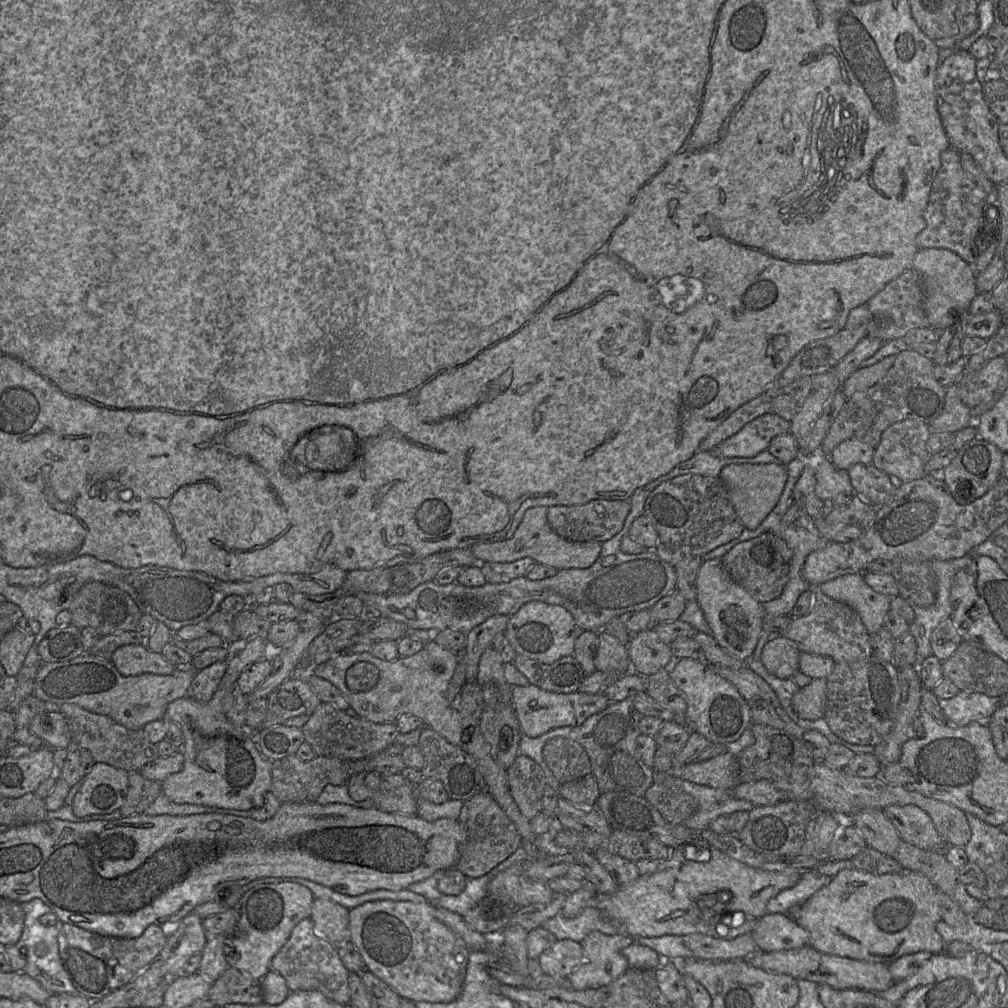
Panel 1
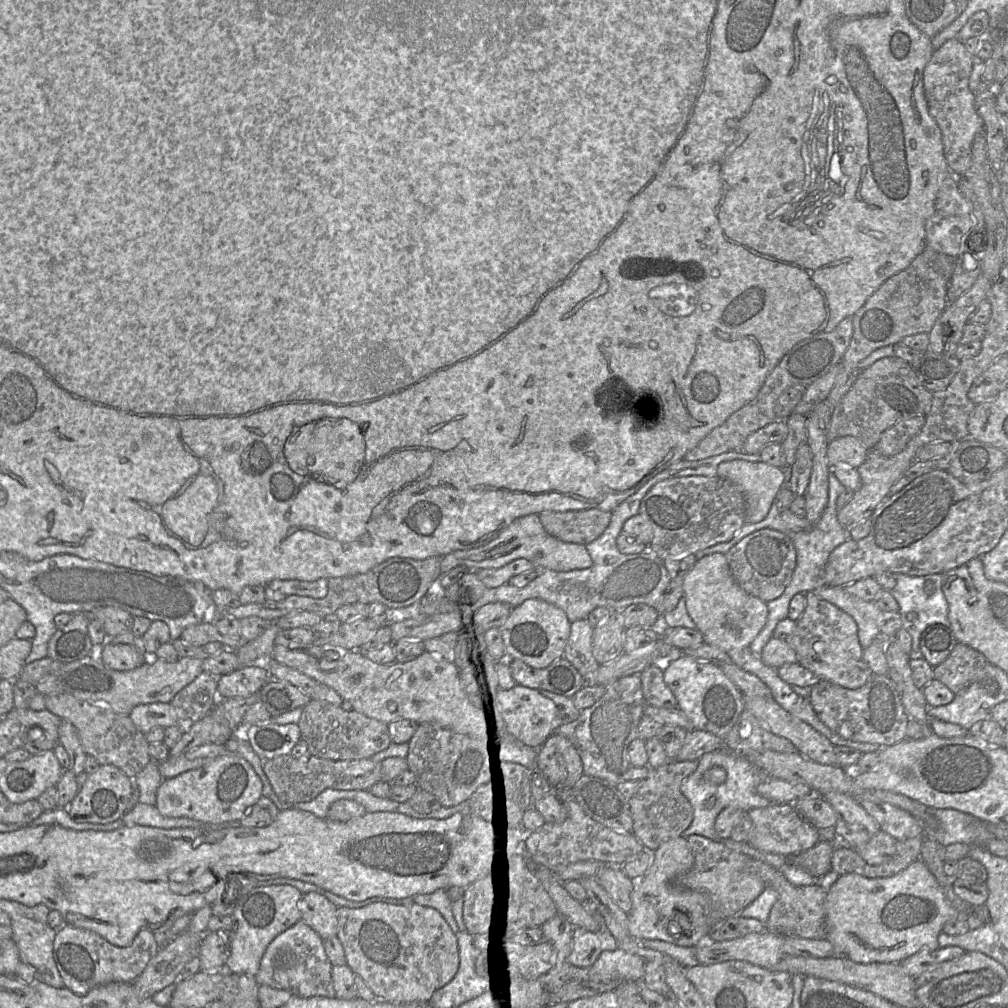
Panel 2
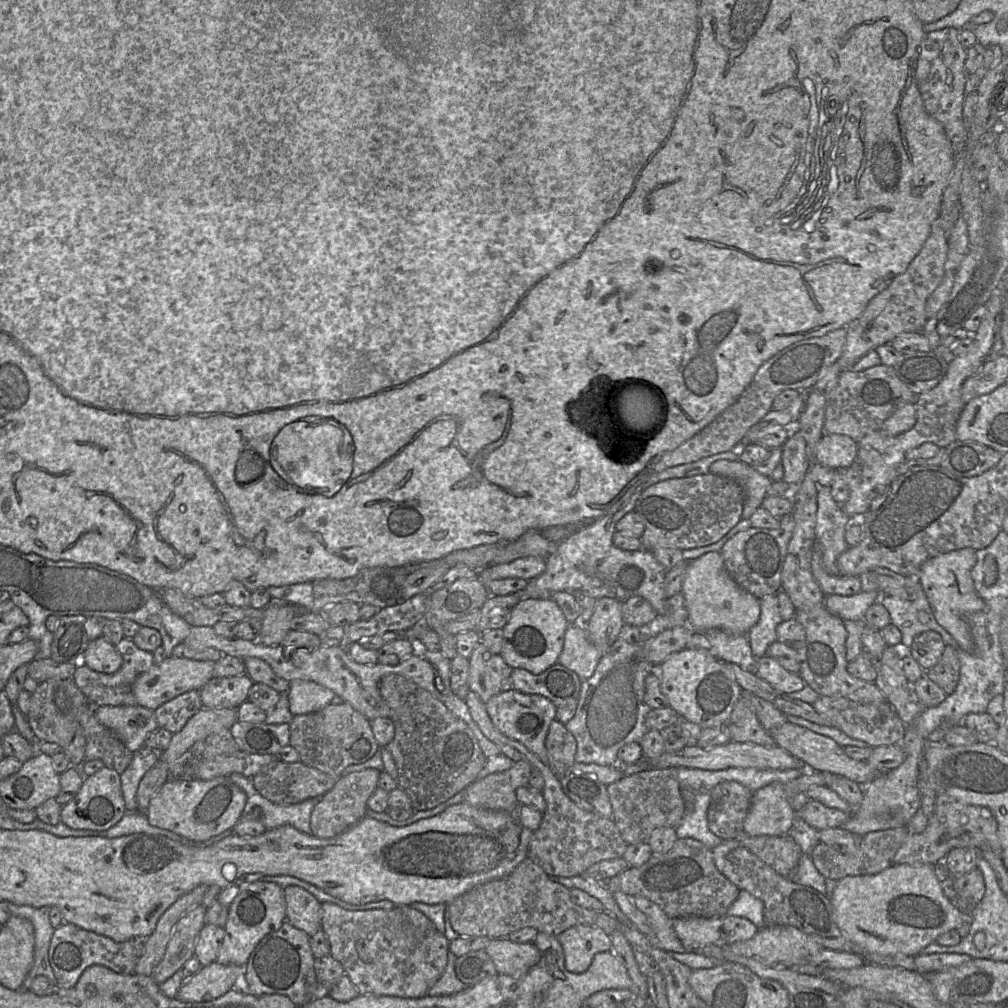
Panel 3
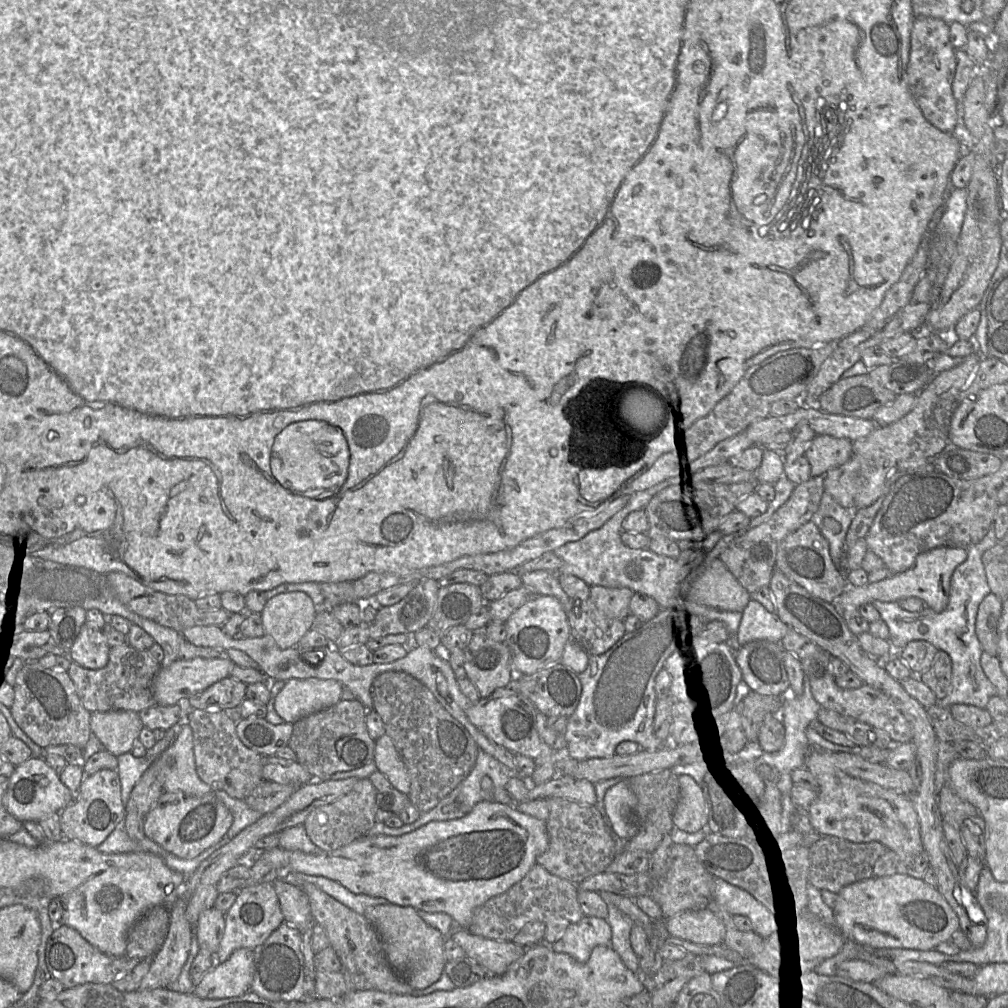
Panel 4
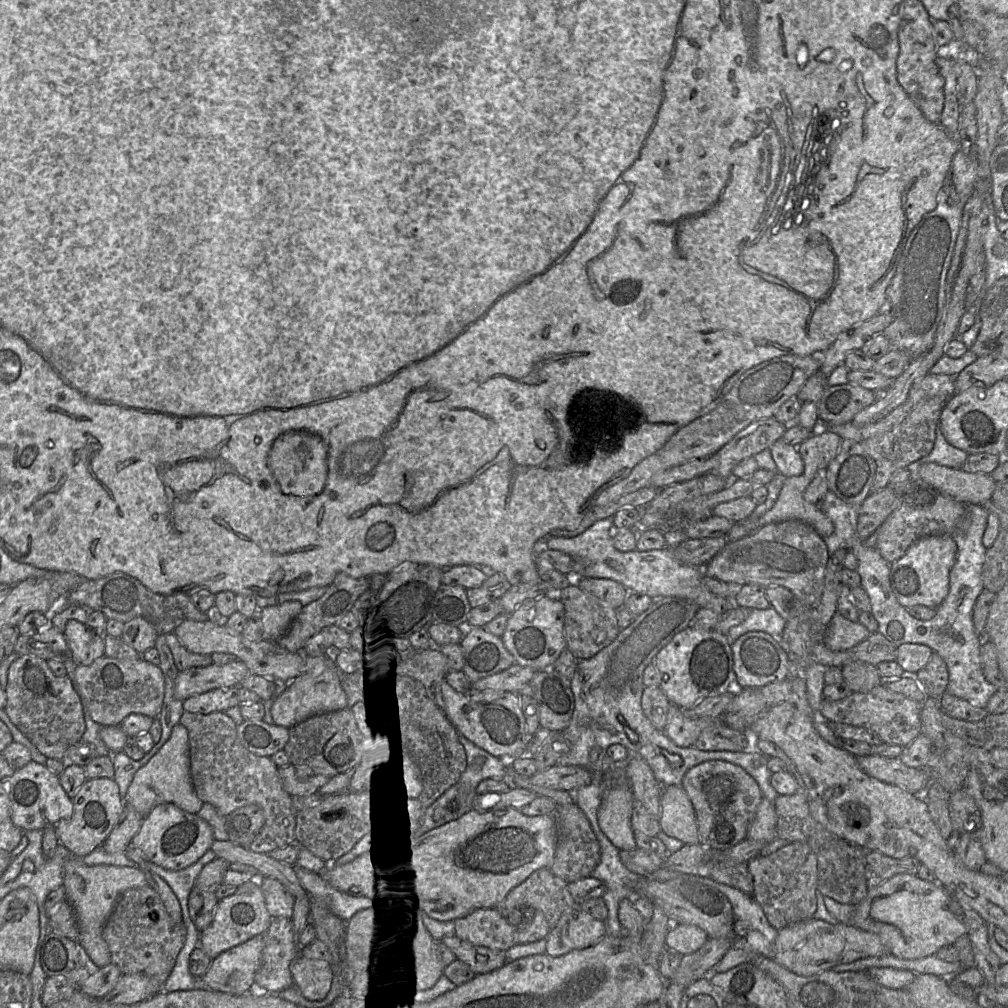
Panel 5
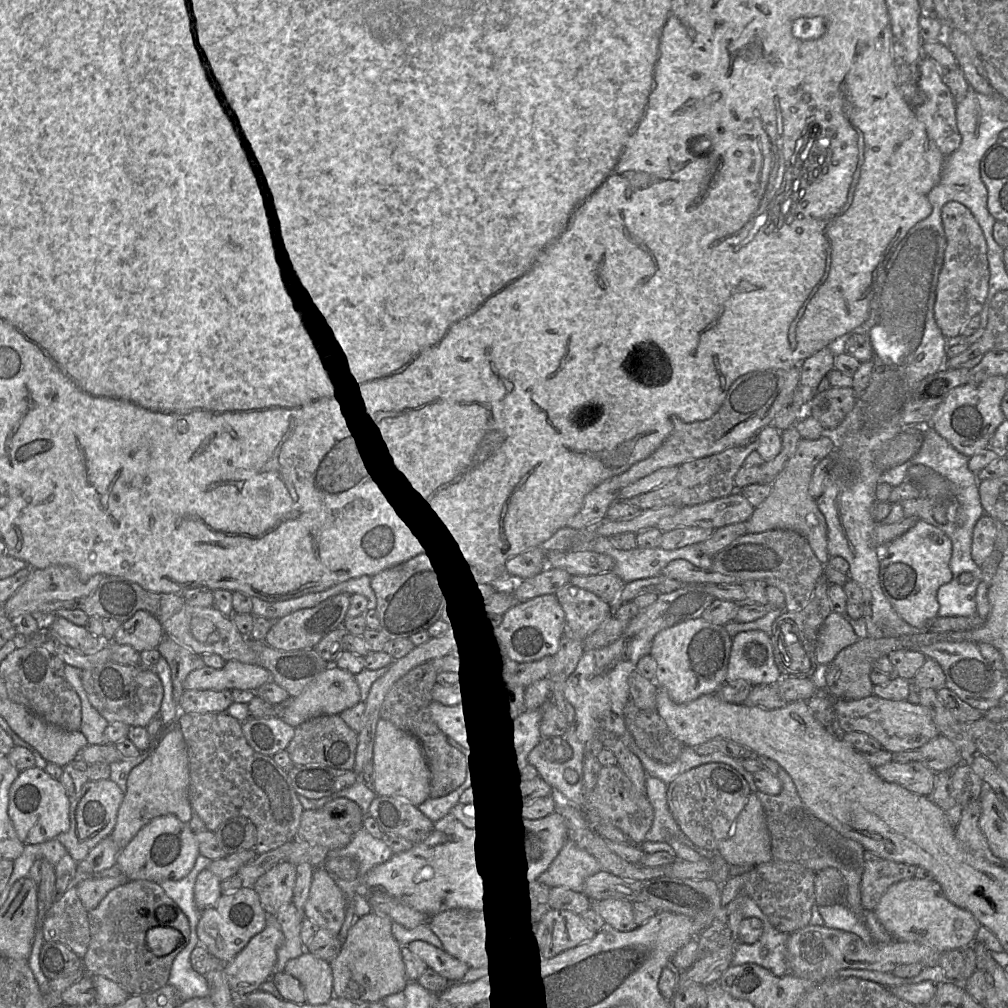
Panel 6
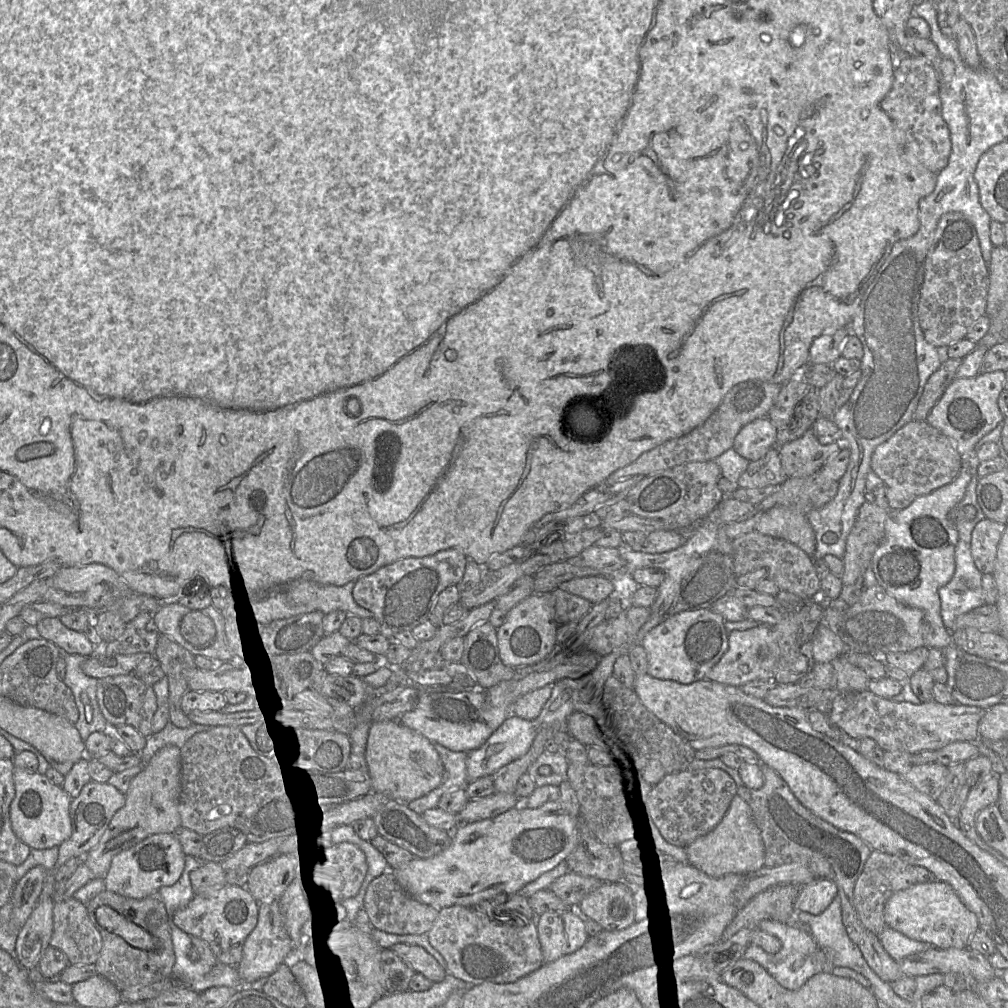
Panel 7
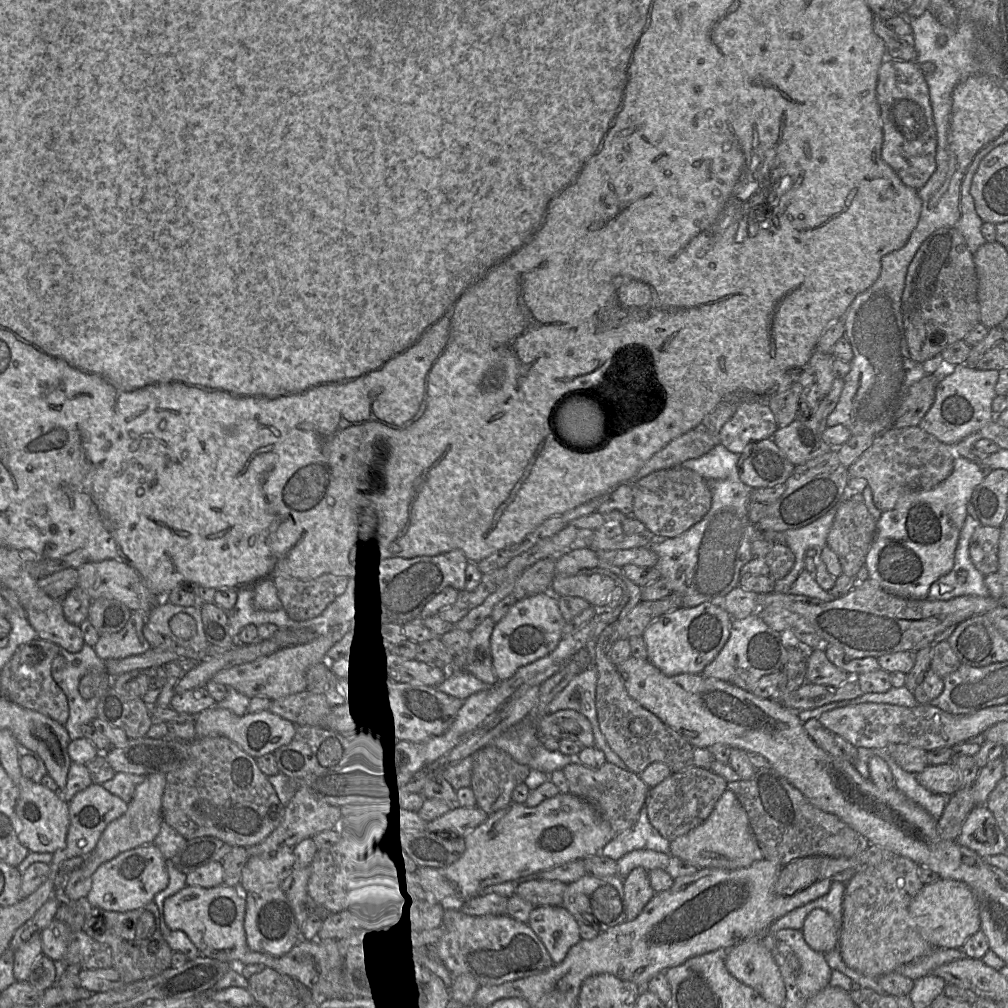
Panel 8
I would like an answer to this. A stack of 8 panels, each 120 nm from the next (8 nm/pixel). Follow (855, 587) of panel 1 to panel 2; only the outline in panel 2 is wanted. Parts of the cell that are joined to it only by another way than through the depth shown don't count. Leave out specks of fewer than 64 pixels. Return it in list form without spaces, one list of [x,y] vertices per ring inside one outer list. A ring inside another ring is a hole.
[[[825,585],[813,592],[820,599],[826,600],[849,614],[858,627],[858,638],[866,649],[880,636],[879,615],[881,610],[873,601],[865,601],[848,593],[844,586]]]

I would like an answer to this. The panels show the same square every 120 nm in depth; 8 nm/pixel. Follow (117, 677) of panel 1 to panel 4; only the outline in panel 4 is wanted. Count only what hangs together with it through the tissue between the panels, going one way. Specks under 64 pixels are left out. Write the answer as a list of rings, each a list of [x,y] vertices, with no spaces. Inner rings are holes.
[[[224,654],[214,659],[178,659],[167,667],[161,667],[156,674],[152,684],[153,697],[157,705],[177,704],[180,699],[189,699],[229,677],[234,665]]]

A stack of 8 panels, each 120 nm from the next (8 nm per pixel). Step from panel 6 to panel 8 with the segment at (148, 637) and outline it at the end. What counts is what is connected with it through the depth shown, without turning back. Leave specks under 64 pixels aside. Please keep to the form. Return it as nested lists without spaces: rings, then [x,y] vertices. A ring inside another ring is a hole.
[[[131,611],[130,618],[120,631],[100,635],[93,647],[97,656],[103,660],[123,659],[148,651],[150,646],[142,633],[146,624],[146,615]]]

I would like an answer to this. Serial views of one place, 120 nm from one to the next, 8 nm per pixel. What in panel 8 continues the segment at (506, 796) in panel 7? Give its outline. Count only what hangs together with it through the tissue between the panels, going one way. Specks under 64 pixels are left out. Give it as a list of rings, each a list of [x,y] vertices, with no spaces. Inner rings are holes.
[[[477,806],[456,807],[443,816],[440,816],[427,824],[427,831],[449,832],[463,837],[465,834],[486,821],[489,815]]]

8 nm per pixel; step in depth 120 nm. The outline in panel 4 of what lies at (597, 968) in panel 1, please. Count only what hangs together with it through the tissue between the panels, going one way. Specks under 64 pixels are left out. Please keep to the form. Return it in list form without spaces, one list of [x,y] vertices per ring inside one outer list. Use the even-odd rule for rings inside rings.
[[[583,917],[568,926],[562,936],[551,944],[551,949],[585,963],[595,947],[610,945],[610,942],[611,928],[605,919]]]

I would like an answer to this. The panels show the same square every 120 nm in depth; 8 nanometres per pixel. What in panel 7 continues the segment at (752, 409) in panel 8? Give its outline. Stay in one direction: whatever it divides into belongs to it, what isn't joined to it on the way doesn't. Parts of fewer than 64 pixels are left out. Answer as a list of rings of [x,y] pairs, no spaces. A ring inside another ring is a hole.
[[[769,417],[756,419],[740,430],[734,440],[733,448],[750,462],[759,460],[766,455],[769,449],[776,447],[778,431],[779,430],[771,422]]]

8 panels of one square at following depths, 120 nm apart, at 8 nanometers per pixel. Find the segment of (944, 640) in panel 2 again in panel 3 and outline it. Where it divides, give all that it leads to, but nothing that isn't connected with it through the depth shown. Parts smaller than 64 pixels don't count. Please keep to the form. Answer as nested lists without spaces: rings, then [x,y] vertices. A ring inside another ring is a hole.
[[[928,630],[914,638],[908,652],[927,671],[939,662],[945,646],[946,643],[938,632]]]

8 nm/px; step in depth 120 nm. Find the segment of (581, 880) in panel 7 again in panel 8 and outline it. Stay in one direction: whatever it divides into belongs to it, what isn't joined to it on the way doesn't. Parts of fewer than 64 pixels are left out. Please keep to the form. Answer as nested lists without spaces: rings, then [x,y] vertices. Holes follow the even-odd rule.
[[[538,878],[521,883],[515,894],[534,906],[561,906],[566,888],[567,884],[559,880]]]

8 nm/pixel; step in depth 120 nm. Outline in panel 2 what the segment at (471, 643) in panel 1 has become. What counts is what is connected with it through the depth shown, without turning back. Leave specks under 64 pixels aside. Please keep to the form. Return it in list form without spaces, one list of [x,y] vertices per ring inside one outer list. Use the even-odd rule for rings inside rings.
[[[491,602],[481,606],[469,622],[463,628],[464,633],[468,638],[468,662],[471,650],[471,643],[475,639],[482,639],[488,635],[491,629],[500,629],[507,621],[513,607],[506,603]]]

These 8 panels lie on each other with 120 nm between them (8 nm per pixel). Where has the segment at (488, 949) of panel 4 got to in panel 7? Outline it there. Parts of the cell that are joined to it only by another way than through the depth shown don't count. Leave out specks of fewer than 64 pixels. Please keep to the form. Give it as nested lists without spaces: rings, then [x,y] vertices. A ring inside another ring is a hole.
[[[397,943],[390,948],[416,973],[424,975],[432,982],[441,982],[447,971],[424,948],[417,945]]]

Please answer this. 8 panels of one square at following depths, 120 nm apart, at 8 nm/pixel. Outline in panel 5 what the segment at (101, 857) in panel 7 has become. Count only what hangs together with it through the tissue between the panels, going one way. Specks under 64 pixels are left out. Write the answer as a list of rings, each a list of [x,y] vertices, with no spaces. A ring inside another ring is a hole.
[[[179,723],[173,727],[169,739],[160,750],[147,764],[137,770],[124,798],[124,806],[131,805],[143,817],[146,817],[155,806],[164,803],[172,803],[180,809],[192,814],[197,814],[204,805],[195,792],[191,777],[188,730]]]

